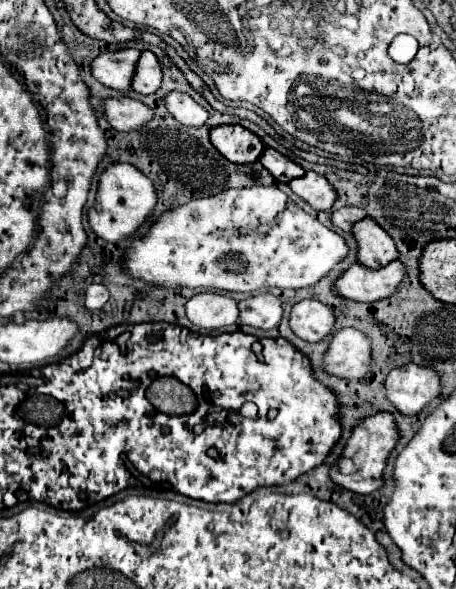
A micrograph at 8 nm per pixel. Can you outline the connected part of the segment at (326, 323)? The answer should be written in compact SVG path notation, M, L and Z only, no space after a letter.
M301 300L291 308L289 326L305 342L323 340L333 328L333 312L319 300Z

